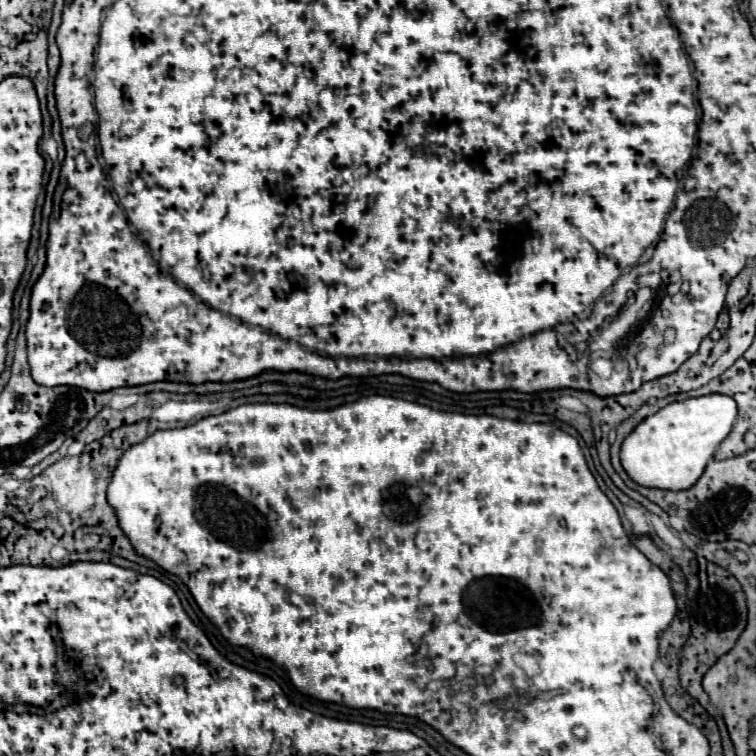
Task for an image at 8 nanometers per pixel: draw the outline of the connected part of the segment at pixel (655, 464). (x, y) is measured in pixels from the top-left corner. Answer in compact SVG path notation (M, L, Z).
M712 393L686 401L676 401L646 417L622 443L620 461L630 479L654 489L690 489L706 469L720 441L730 433L736 419L736 401L728 395Z

